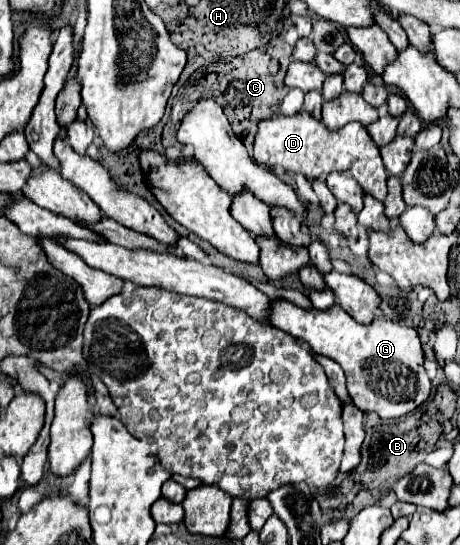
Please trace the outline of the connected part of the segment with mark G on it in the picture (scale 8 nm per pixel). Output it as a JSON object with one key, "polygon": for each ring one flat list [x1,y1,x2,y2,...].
{"polygon":[[273,300,271,324,299,340,305,340,317,354,341,364,353,404,363,412,377,412,381,418,399,418,429,398,431,380,423,368,425,352,415,328,385,318,377,318,377,322,363,326,337,304,325,312,307,312,287,300]]}

